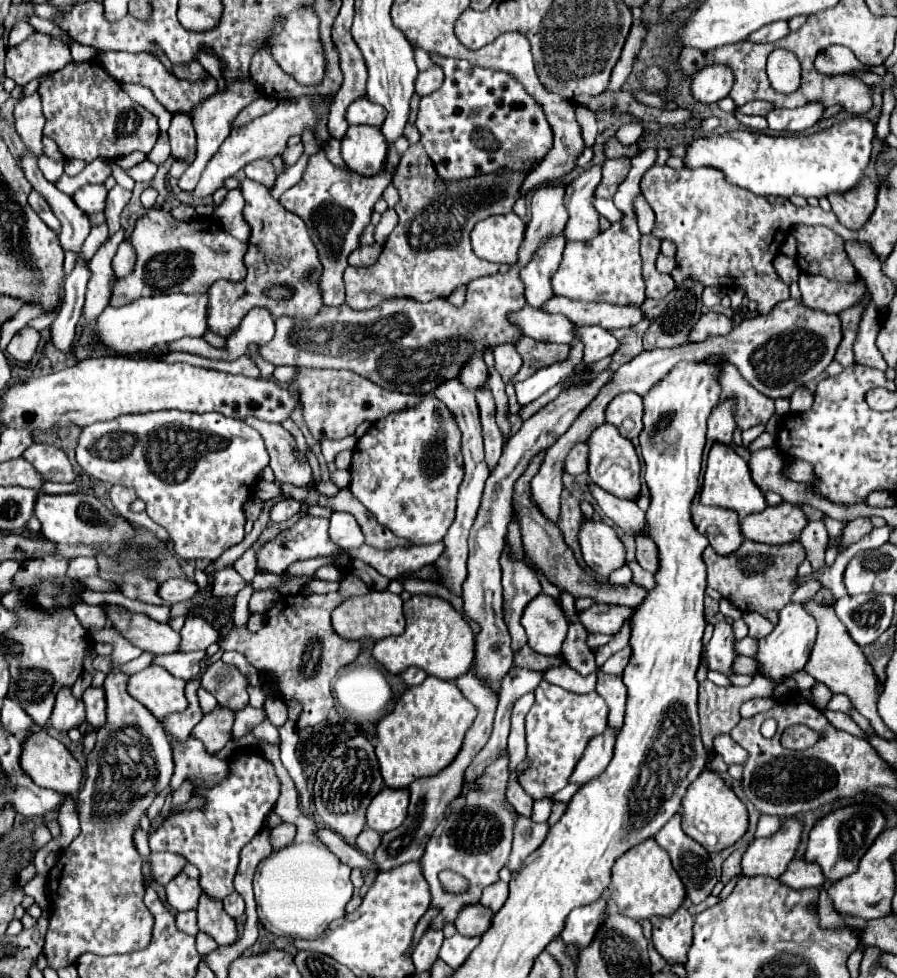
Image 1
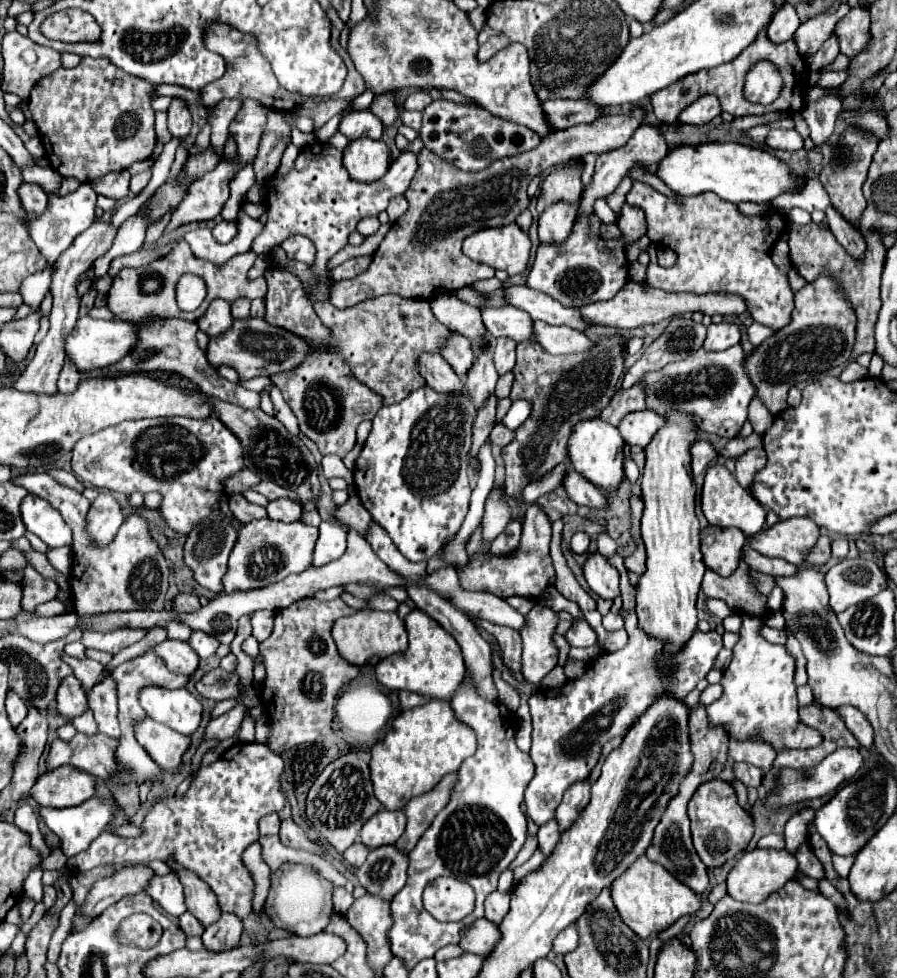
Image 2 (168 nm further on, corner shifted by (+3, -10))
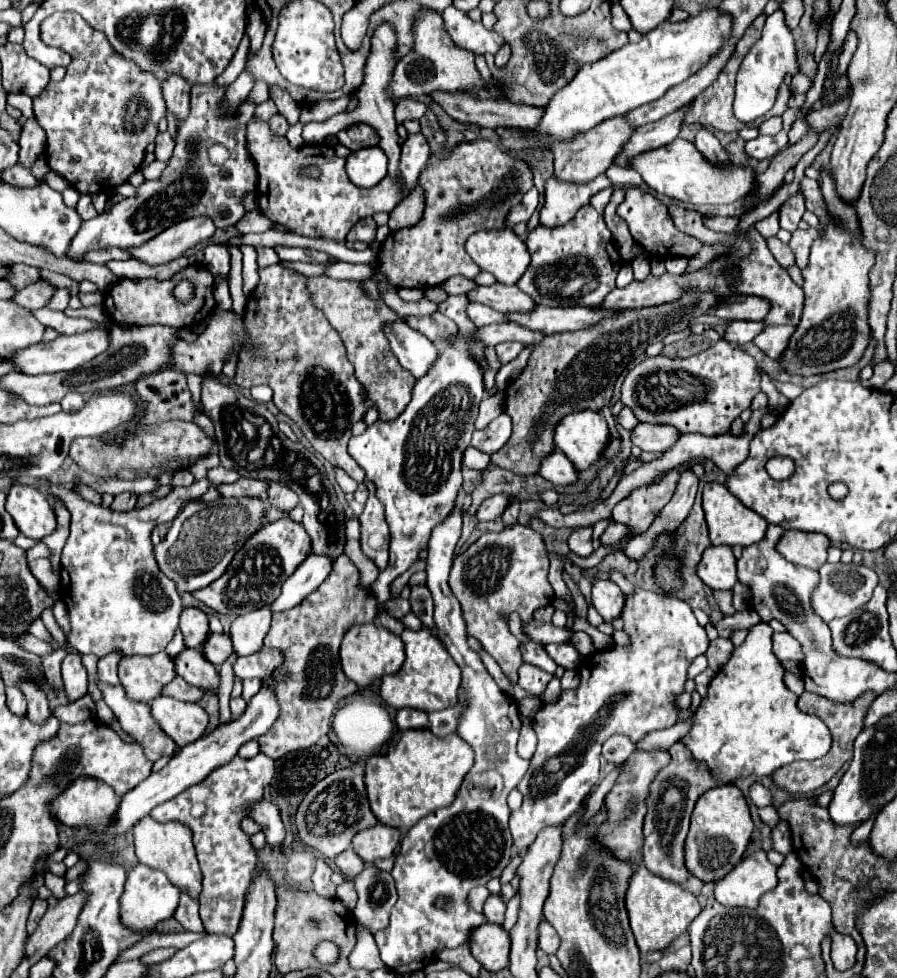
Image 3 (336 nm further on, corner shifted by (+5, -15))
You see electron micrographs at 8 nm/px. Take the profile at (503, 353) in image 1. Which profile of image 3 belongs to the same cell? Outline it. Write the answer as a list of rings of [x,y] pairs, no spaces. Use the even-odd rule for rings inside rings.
[[[502,342],[496,346],[496,352],[498,352],[498,358],[502,364],[508,364],[510,360],[514,360],[520,352],[522,352],[524,344],[516,344],[516,342]]]

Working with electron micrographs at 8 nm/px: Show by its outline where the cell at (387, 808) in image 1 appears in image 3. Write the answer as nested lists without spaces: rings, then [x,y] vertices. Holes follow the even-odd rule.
[[[376,824],[374,828],[362,830],[352,840],[356,854],[366,864],[378,858],[390,858],[396,852],[398,844],[400,844],[400,830],[384,824]]]

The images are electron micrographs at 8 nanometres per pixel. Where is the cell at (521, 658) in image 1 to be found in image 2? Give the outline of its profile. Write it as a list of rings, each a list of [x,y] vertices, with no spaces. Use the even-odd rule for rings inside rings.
[[[469,615],[475,623],[478,623],[480,627],[484,627],[490,635],[496,637],[498,645],[500,645],[500,651],[502,651],[502,659],[504,659],[504,665],[514,671],[514,673],[520,673],[522,671],[522,639],[520,639],[520,633],[514,631],[514,629],[508,629],[508,627],[500,627],[500,625],[494,625],[490,621],[482,621],[474,615]]]

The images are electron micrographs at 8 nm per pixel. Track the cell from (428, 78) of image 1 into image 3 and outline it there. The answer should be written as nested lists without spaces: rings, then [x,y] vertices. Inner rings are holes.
[[[400,98],[396,102],[396,122],[402,124],[404,120],[420,120],[426,112],[426,104],[416,100],[416,98]]]

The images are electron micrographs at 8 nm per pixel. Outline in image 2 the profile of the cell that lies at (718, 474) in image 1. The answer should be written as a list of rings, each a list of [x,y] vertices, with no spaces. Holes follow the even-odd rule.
[[[714,463],[706,469],[706,479],[702,487],[702,513],[708,519],[710,525],[716,527],[738,527],[744,531],[744,535],[754,535],[764,527],[764,507],[754,499],[754,495],[740,487],[734,479],[734,475],[720,463]]]

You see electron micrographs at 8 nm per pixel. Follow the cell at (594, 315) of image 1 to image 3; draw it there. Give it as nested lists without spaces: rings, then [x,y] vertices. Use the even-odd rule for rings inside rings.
[[[492,284],[492,286],[478,286],[470,290],[468,294],[470,302],[486,304],[498,312],[530,312],[534,308],[534,300],[520,292],[518,286],[504,286],[504,284]]]

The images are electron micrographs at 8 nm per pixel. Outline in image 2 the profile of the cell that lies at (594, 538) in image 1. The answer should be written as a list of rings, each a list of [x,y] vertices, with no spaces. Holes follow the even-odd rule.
[[[600,551],[588,553],[582,569],[584,569],[584,577],[594,593],[598,593],[604,599],[614,599],[620,595],[618,569],[614,565],[610,565],[608,557],[604,557]]]

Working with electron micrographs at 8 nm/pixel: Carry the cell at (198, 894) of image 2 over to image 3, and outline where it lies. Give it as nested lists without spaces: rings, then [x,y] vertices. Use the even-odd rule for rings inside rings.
[[[144,816],[140,822],[134,824],[132,832],[134,832],[138,860],[154,870],[162,870],[172,880],[172,884],[176,884],[180,890],[188,890],[192,898],[198,898],[202,890],[202,874],[200,874],[200,866],[196,860],[190,828],[176,820],[168,824],[160,824],[152,820],[150,816]]]

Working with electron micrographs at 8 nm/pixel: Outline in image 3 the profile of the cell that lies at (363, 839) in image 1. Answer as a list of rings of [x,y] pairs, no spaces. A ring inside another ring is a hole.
[[[348,848],[344,854],[340,854],[340,856],[336,856],[334,858],[334,864],[340,868],[340,872],[344,874],[344,876],[348,876],[348,878],[356,878],[362,870],[364,870],[364,862],[360,860],[360,856],[352,850],[352,848]]]

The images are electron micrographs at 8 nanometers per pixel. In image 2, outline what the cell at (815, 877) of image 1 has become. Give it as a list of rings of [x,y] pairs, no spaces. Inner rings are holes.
[[[804,841],[798,851],[796,851],[796,859],[798,859],[798,869],[796,869],[796,877],[804,875],[804,877],[812,877],[816,881],[820,881],[824,877],[822,871],[822,863],[818,863],[818,857],[814,855],[812,847],[808,841]]]

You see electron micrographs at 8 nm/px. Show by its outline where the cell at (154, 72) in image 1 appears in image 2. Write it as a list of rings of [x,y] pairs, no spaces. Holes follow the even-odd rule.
[[[158,111],[158,113],[156,113],[156,137],[158,137],[158,141],[162,141],[162,143],[168,143],[172,139],[172,135],[167,127],[166,111]]]

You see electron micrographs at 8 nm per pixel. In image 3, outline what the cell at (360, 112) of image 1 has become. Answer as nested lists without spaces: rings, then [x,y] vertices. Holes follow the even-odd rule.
[[[352,124],[350,128],[338,132],[338,142],[350,150],[378,146],[378,134],[368,124]]]

